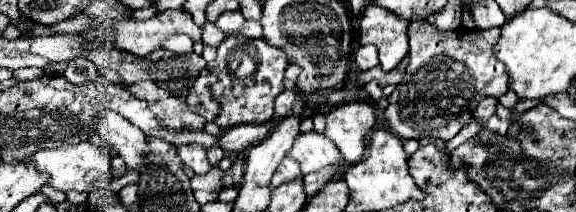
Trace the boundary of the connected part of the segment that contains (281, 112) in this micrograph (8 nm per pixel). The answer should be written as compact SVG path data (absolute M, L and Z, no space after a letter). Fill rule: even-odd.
M283 90L277 98L275 98L275 114L277 116L287 116L291 112L291 106L295 102L295 92L293 90Z

